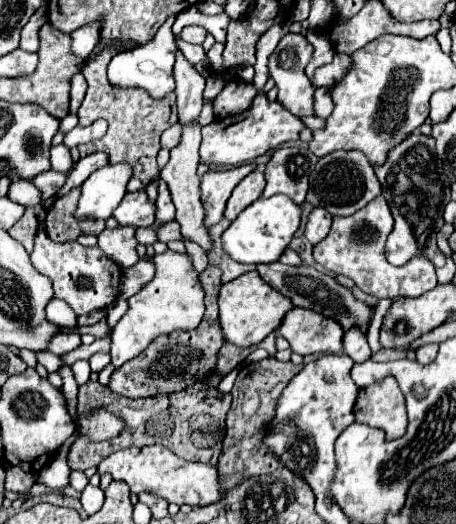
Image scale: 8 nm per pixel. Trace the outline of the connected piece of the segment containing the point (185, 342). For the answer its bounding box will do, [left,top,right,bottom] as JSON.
[109,266,221,398]

